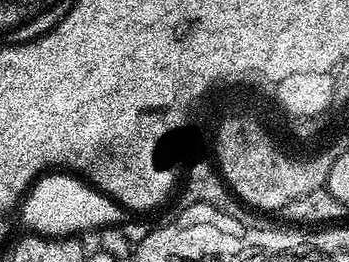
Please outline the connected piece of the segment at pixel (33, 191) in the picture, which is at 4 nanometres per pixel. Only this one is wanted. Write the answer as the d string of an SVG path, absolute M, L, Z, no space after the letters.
M48 171L34 181L18 207L27 232L42 237L70 237L88 231L119 226L126 211L117 201L68 171Z

